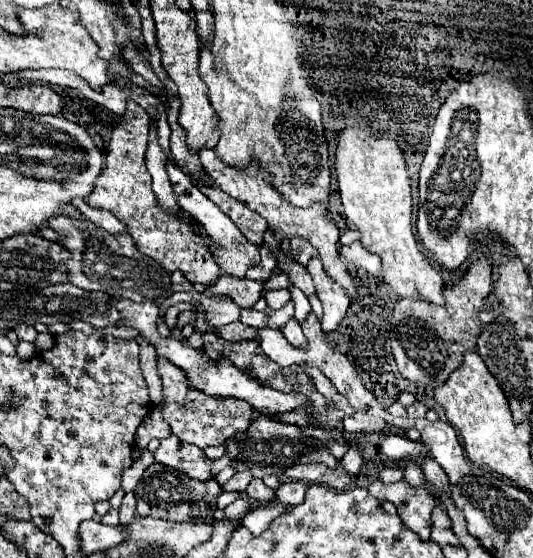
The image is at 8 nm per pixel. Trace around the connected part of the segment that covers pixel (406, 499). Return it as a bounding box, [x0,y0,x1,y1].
[368,480,434,540]

